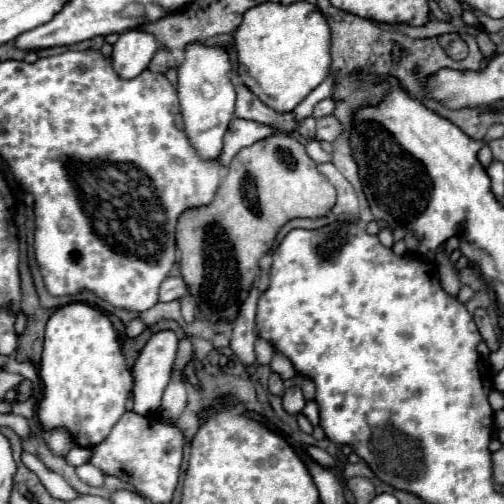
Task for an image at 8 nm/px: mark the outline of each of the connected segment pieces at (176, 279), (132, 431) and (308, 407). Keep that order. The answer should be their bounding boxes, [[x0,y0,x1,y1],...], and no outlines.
[[159,276,189,302],[91,412,183,502],[302,401,319,427]]

